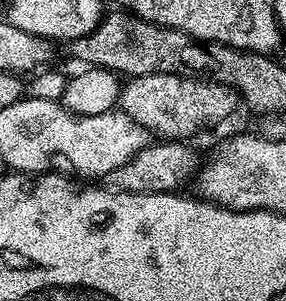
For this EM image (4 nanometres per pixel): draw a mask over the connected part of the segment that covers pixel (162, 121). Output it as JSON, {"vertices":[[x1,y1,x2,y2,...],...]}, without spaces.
{"vertices":[[150,73,133,76,121,87,118,108,153,137,187,141,203,124,216,124,226,119,241,104,241,96,229,85,199,75]]}

